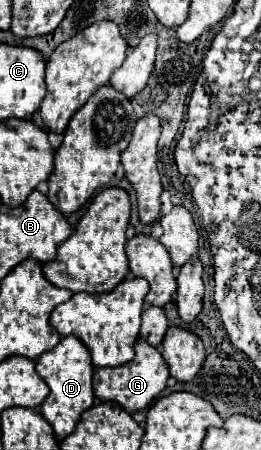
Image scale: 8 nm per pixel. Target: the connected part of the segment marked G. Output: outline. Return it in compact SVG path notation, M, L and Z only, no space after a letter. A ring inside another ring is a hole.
M138 339L134 345L134 351L136 351L136 357L130 363L94 371L94 395L100 401L112 401L112 403L122 405L124 409L128 409L128 413L146 409L166 387L168 377L170 377L168 363L164 361L164 357L160 355L160 351L156 347L152 347L144 339Z

